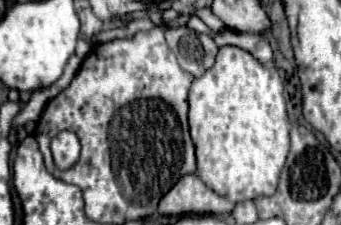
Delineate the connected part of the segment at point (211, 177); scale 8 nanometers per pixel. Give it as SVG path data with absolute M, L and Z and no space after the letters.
M222 46L218 58L206 74L194 78L190 86L190 134L196 146L198 178L206 182L216 194L230 198L232 202L254 200L258 196L272 196L276 192L280 170L286 162L290 140L288 140L288 112L284 98L284 84L274 66L264 66L250 52L238 46Z

